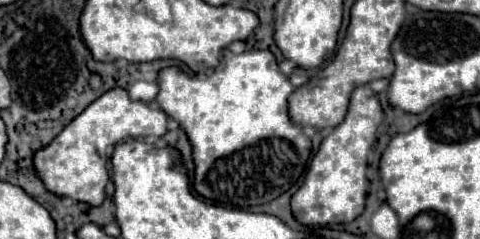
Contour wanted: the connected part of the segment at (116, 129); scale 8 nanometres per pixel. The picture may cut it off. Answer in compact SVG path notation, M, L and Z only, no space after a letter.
M113 88L95 102L91 102L61 134L33 156L33 168L45 188L57 196L67 196L89 206L99 206L105 200L107 170L105 162L111 148L123 138L163 136L167 132L167 114L149 102L129 100L123 88Z

